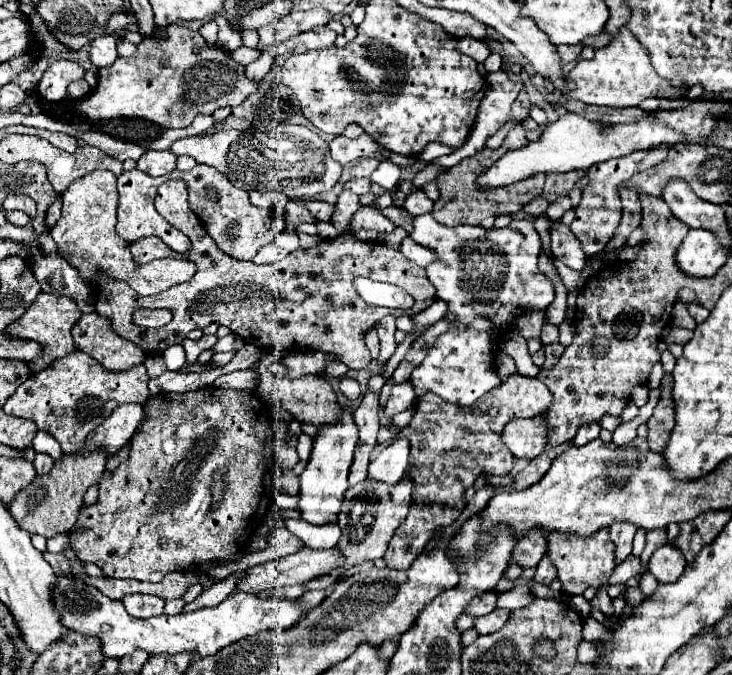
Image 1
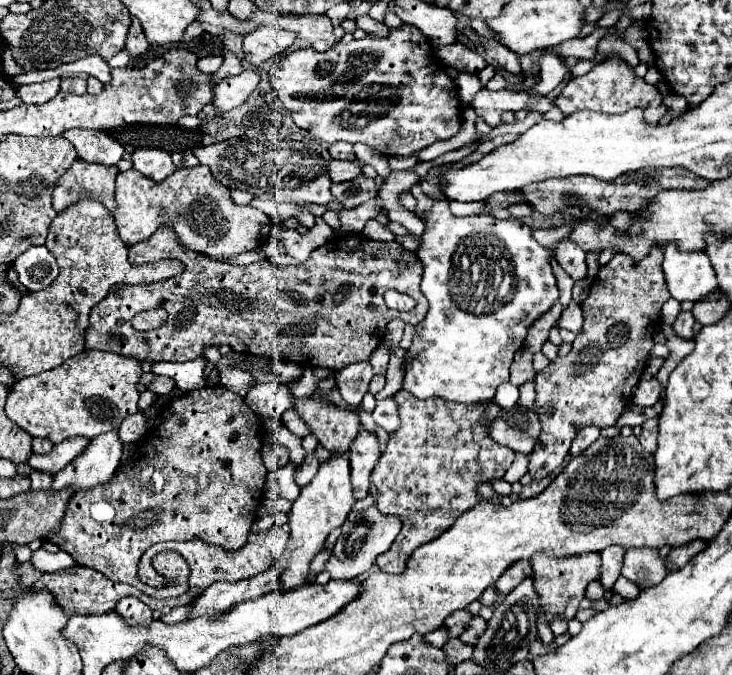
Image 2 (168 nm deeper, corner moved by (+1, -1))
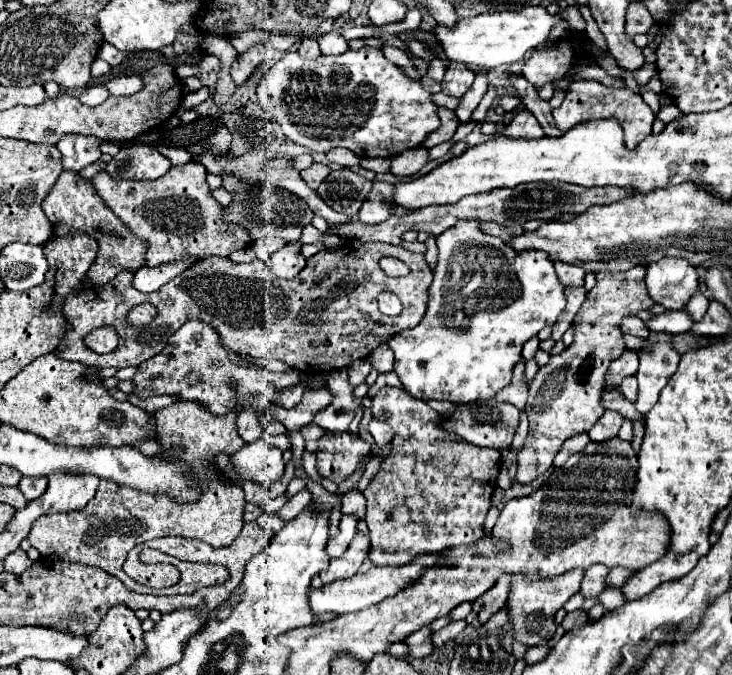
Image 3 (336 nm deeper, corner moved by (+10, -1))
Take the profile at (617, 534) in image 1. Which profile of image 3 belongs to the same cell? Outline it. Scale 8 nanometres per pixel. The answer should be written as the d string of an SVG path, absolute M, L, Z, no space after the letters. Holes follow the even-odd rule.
M592 564L582 580L582 594L584 598L592 598L592 596L600 596L600 592L606 586L606 576L608 576L610 568L604 564Z

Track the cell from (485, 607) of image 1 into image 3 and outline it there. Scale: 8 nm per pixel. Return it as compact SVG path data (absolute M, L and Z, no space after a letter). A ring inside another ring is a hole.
M420 628L418 632L414 632L412 636L408 636L406 644L410 646L410 658L422 658L422 656L428 656L432 650L434 650L434 644L432 644L432 632L430 628Z

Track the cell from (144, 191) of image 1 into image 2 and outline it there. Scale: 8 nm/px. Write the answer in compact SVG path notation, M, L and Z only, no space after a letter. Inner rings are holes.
M207 166L175 170L163 182L149 180L137 170L117 174L115 188L115 224L121 240L127 246L149 240L163 224L171 226L179 238L179 244L187 250L209 256L237 256L259 248L269 238L271 218L251 206L239 206L231 200L229 188L213 178Z

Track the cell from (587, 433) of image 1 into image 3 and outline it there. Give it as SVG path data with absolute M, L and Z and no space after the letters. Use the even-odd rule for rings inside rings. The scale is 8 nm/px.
M576 434L576 436L568 438L568 440L562 444L560 452L556 454L554 466L562 466L562 464L568 460L568 456L572 456L572 454L576 454L576 452L582 452L588 442L590 442L590 438L588 438L586 434Z

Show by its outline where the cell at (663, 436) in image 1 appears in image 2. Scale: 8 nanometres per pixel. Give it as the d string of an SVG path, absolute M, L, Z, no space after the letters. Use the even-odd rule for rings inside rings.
M657 418L647 420L647 422L643 424L643 432L641 432L639 442L641 442L641 446L643 446L649 454L655 452L655 448L657 448Z

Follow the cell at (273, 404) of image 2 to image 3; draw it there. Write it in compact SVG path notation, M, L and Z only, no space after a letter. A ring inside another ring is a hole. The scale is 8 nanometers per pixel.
M252 408L248 410L242 410L240 414L238 414L238 432L242 434L242 438L246 440L246 442L254 442L254 440L258 440L262 434L264 434L264 426L262 426L262 422L260 422L260 414L258 412L254 412Z

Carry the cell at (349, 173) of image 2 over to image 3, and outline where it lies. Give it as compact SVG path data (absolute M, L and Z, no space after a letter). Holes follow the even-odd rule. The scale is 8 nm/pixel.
M312 164L310 168L302 170L300 174L302 174L302 178L306 180L306 184L316 190L316 188L328 178L330 172L332 172L332 170L330 170L330 166L326 166L326 164Z

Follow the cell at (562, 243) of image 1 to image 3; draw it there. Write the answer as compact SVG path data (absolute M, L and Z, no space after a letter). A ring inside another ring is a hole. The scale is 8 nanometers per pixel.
M554 262L556 274L564 286L584 286L584 276L586 272L582 268L576 268L574 264L564 264L564 262Z

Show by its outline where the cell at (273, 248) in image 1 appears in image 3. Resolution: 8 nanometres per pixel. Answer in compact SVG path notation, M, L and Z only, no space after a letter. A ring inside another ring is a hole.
M182 258L176 262L168 262L156 268L150 266L142 266L136 274L134 274L134 286L140 292L156 292L160 286L168 284L174 276L178 276L180 272L184 272L186 268L198 264L202 258Z

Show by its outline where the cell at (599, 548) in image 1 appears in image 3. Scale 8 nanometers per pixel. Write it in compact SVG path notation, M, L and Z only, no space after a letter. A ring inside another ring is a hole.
M576 568L572 572L564 572L554 578L538 578L530 580L528 576L516 574L512 576L512 590L508 596L508 612L512 612L512 622L516 624L516 640L524 642L526 646L542 644L546 638L552 638L556 634L556 612L568 602L572 594L580 590L584 570Z

